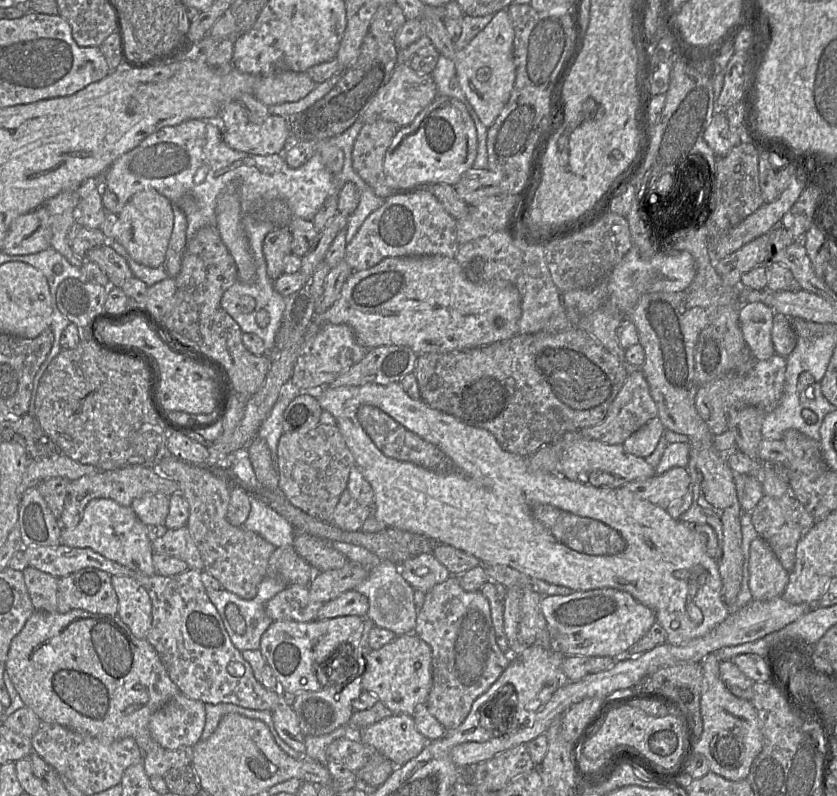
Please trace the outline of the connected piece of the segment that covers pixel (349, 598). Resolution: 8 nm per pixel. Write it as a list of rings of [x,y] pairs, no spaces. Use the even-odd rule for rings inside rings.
[[[350,590],[322,604],[316,620],[322,621],[340,616],[359,616],[365,618],[368,609],[368,598],[356,590]]]

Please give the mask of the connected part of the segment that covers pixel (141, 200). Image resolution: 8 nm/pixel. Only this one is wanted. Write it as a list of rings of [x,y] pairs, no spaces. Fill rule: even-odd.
[[[144,189],[133,194],[117,214],[113,239],[122,244],[136,262],[158,267],[164,262],[173,226],[172,202],[154,189]]]

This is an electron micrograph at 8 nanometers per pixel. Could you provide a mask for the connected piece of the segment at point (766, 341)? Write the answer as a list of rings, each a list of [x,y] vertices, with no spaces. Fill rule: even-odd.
[[[749,302],[740,306],[741,332],[756,360],[767,360],[776,354],[771,337],[774,314],[773,309],[762,302]]]

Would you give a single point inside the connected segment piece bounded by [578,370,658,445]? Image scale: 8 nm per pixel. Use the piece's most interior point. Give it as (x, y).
(633, 407)

